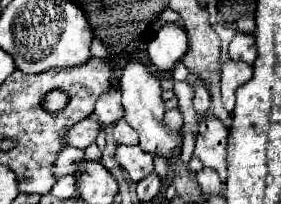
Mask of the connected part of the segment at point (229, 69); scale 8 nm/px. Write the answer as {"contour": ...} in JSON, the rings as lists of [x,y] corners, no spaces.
{"contour":[[[225,61],[221,69],[221,95],[223,105],[231,113],[235,107],[235,91],[253,77],[253,67],[243,61]]]}

